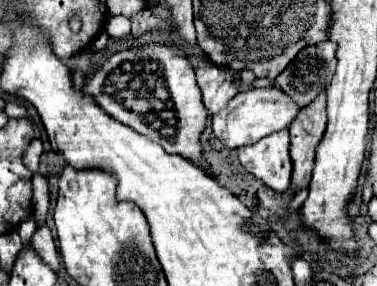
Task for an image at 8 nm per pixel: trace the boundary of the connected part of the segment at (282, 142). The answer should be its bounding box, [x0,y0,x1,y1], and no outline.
[237,131,291,193]

